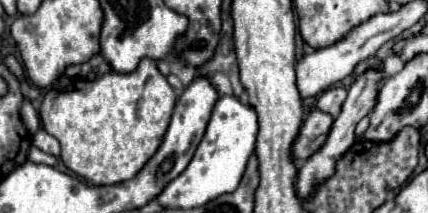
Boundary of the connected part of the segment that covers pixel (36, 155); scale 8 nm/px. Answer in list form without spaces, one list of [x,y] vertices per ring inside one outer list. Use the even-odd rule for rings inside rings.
[[[34,145],[30,147],[28,160],[38,164],[45,164],[51,167],[56,167],[58,164],[58,158],[39,150]]]

